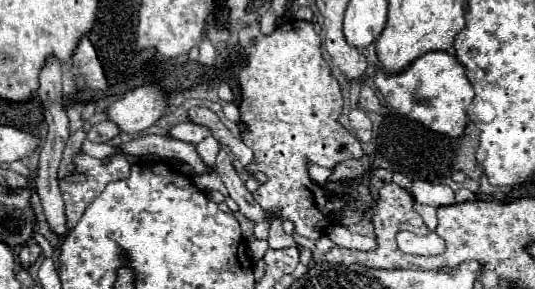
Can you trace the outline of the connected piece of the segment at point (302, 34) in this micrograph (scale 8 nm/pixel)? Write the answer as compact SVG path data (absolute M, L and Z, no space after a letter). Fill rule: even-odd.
M306 20L286 22L268 36L260 32L258 22L252 22L240 30L240 46L244 46L242 56L246 58L246 66L236 66L234 72L242 88L242 122L248 126L248 132L242 134L242 140L254 150L256 156L256 162L252 166L246 166L246 170L264 172L268 176L268 182L254 192L254 200L264 210L274 212L278 218L294 222L296 234L316 240L324 236L324 228L330 226L332 214L342 208L342 200L330 198L318 184L310 180L308 160L332 168L334 164L340 164L348 158L362 156L362 148L356 136L342 128L338 122L338 116L342 114L342 94L336 78L330 74L330 68L322 58L322 40L316 34L312 22Z

